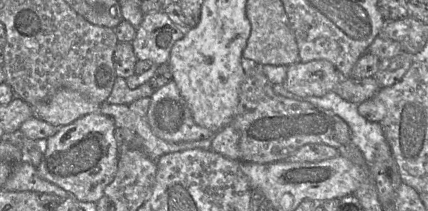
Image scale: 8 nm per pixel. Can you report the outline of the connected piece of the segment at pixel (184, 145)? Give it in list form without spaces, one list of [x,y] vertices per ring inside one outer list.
[[[143,97],[130,104],[103,103],[99,112],[114,120],[115,126],[123,131],[121,149],[138,148],[149,158],[157,161],[162,155],[201,148],[211,149],[211,139],[187,142],[168,142],[157,137],[151,130],[147,119],[150,98]]]

